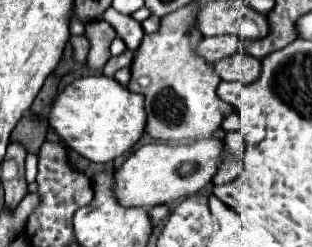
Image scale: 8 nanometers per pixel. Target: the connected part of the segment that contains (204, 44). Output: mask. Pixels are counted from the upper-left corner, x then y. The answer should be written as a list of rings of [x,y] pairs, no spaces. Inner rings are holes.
[[[213,36],[213,38],[203,38],[203,40],[197,44],[197,48],[195,48],[195,54],[201,56],[203,60],[207,60],[207,62],[217,62],[217,60],[227,58],[227,56],[233,56],[233,54],[237,54],[237,52],[243,52],[237,36]]]

